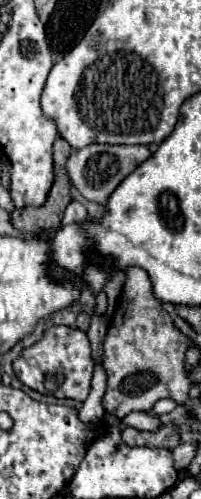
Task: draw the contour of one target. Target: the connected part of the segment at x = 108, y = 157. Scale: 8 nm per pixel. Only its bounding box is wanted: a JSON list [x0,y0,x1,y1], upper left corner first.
[66,145,152,205]

